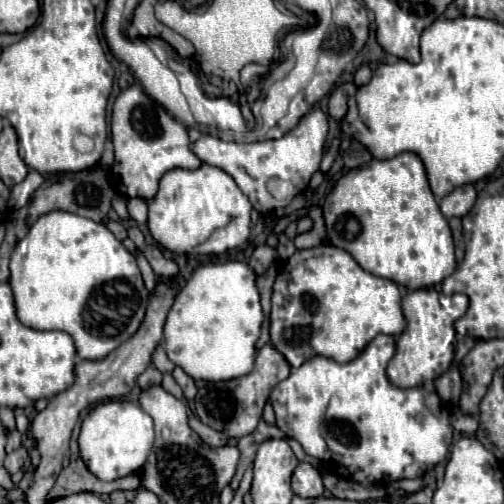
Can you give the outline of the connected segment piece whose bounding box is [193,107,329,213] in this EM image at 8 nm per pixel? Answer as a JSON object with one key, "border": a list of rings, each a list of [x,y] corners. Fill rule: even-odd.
{"border":[[[315,107],[311,113],[307,113],[299,125],[289,131],[287,135],[283,135],[281,139],[275,141],[259,141],[259,143],[227,143],[221,141],[217,137],[211,135],[203,135],[199,141],[193,143],[193,153],[207,165],[219,167],[225,173],[229,173],[239,189],[251,197],[251,205],[261,211],[261,213],[269,213],[275,209],[281,209],[285,203],[273,199],[267,193],[267,179],[271,177],[279,177],[279,179],[287,179],[295,185],[295,191],[303,191],[311,179],[311,175],[319,169],[321,157],[323,157],[323,149],[325,149],[325,141],[327,141],[327,133],[329,133],[329,125],[327,125],[327,115]]]}

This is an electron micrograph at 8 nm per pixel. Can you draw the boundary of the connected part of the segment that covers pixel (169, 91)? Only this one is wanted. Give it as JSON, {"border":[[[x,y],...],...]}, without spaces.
{"border":[[[109,7],[107,9],[107,15],[105,15],[105,23],[103,23],[103,31],[105,31],[105,39],[107,39],[107,45],[111,49],[111,53],[121,59],[123,63],[127,63],[131,67],[131,71],[135,73],[135,77],[141,81],[145,93],[149,93],[149,97],[153,97],[157,103],[161,103],[173,119],[177,121],[183,121],[185,127],[193,127],[195,125],[195,119],[193,115],[189,113],[189,107],[187,107],[187,101],[183,97],[183,93],[179,91],[179,83],[177,83],[177,77],[175,73],[163,65],[155,55],[153,51],[149,49],[147,43],[133,43],[129,41],[123,31],[121,31],[121,9],[119,7]]]}

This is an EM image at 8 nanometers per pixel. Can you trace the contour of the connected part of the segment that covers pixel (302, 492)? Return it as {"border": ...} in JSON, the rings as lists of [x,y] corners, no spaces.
{"border":[[[299,463],[293,471],[291,489],[303,499],[317,499],[323,495],[323,483],[319,471],[309,463]]]}

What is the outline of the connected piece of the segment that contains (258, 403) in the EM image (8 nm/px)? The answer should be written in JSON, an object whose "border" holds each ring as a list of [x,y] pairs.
{"border":[[[267,343],[257,351],[255,367],[245,377],[219,381],[219,383],[205,383],[203,387],[199,387],[197,397],[195,397],[195,413],[205,425],[225,433],[227,437],[237,437],[237,439],[245,437],[253,433],[253,429],[257,427],[263,413],[263,405],[271,389],[279,381],[289,377],[289,373],[291,373],[291,365],[287,363],[287,359],[271,343]]]}

